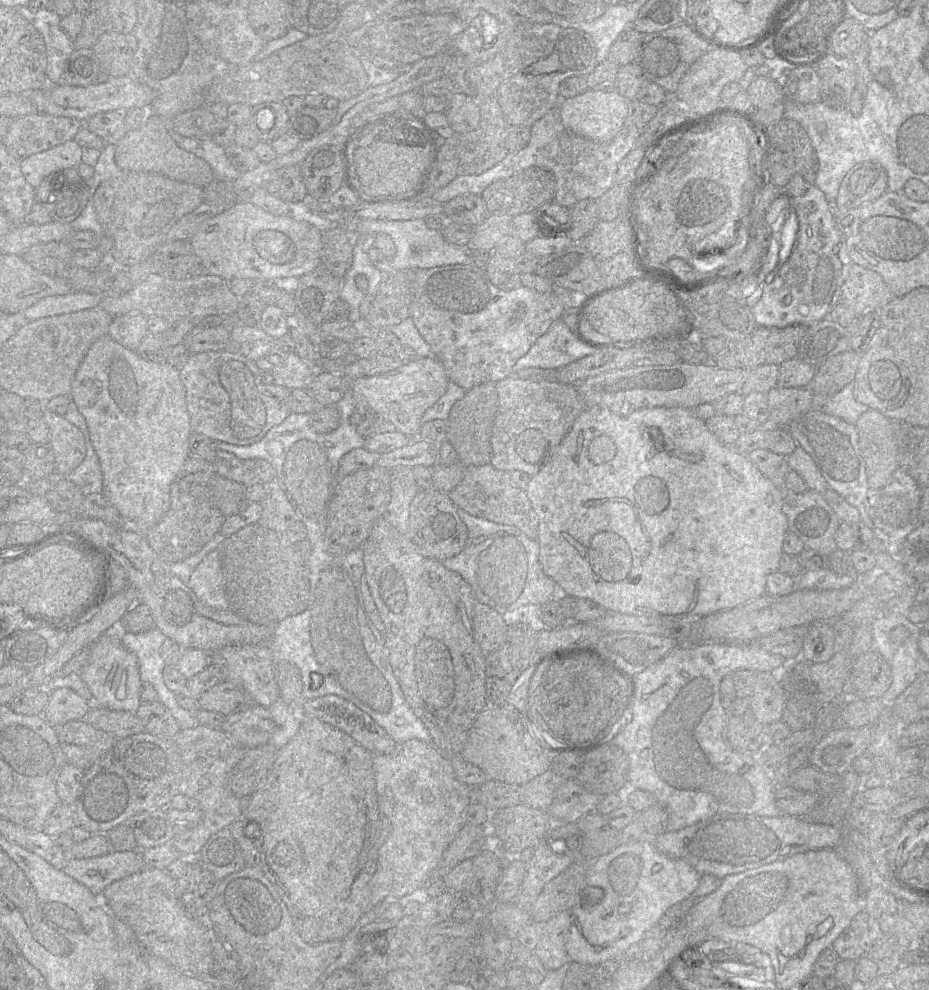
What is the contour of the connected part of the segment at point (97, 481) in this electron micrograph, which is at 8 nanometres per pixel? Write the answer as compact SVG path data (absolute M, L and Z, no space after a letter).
M85 439L85 442L85 459L66 478L77 485L81 492L87 496L92 493L102 493L104 477L99 457L90 439Z

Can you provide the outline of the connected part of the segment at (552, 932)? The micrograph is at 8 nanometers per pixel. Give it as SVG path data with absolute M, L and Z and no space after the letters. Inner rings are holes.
M562 911L544 923L542 937L532 952L547 971L571 962L564 945L569 921L570 912Z

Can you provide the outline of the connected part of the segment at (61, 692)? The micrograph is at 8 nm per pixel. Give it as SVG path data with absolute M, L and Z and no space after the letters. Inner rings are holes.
M58 688L50 693L48 705L43 713L53 727L67 722L84 719L90 711L88 702L70 688Z

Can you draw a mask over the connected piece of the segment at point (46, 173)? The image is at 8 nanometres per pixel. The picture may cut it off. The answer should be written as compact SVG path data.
M74 140L34 154L20 162L27 182L35 189L49 177L66 176L61 171L77 168L82 163L83 148Z

